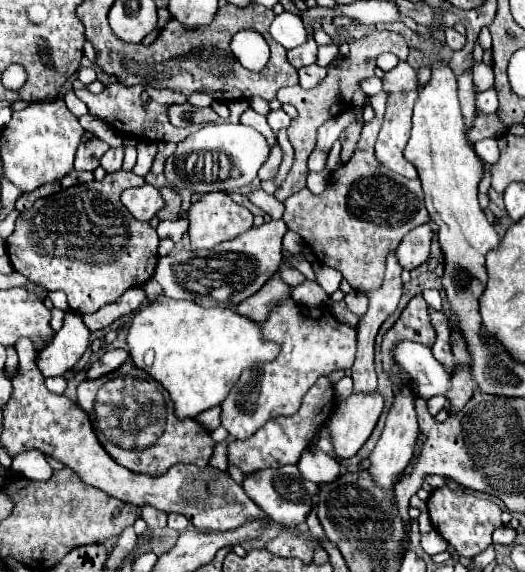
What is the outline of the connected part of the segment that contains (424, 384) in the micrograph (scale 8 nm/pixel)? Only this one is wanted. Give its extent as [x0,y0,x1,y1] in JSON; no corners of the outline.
[392,340,450,400]

